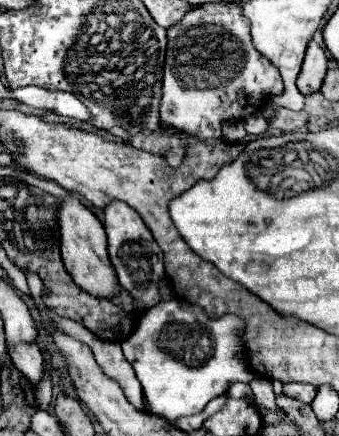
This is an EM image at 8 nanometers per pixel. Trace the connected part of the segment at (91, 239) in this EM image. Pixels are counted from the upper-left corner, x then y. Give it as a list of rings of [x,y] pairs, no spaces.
[[[75,197],[61,201],[59,209],[59,225],[61,225],[61,255],[67,273],[73,281],[89,295],[101,299],[113,299],[119,295],[121,285],[117,281],[117,273],[109,261],[107,253],[107,235],[101,221]]]

